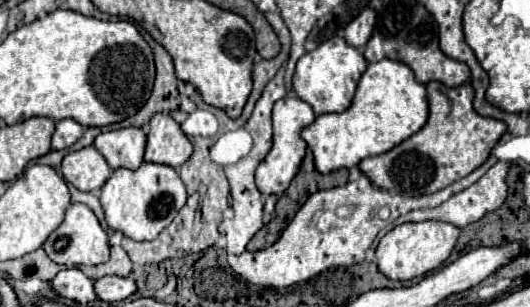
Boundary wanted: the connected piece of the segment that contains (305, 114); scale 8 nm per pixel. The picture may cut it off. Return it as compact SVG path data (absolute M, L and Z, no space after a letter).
M288 95L274 105L274 111L272 111L274 143L272 143L272 149L266 155L266 159L256 169L256 187L262 195L282 195L288 189L288 185L296 177L298 167L306 153L306 141L300 137L300 131L306 129L308 125L312 125L314 119L316 119L316 115L314 115L312 107L294 95Z

